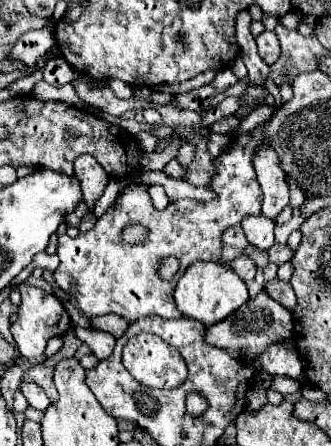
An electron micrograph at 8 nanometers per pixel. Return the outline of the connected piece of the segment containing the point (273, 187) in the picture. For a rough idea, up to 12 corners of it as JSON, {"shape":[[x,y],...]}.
{"shape":[[269,146],[253,160],[263,190],[263,216],[289,204],[289,184]]}

